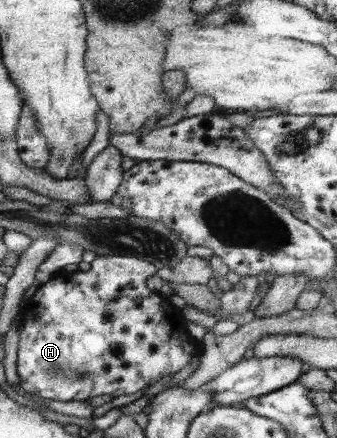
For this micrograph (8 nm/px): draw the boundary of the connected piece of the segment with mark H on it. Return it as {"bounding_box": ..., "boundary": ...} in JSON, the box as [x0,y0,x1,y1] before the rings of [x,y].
{"bounding_box":[16,254,200,401],"boundary":[[[119,254],[96,256],[90,264],[91,269],[88,271],[72,268],[56,274],[47,282],[41,284],[35,291],[34,297],[27,299],[26,305],[21,309],[19,316],[22,328],[18,337],[16,368],[20,386],[30,394],[46,399],[56,399],[56,401],[86,401],[92,399],[92,397],[98,397],[98,395],[112,395],[114,398],[119,395],[130,395],[130,393],[136,393],[136,391],[146,387],[150,382],[156,383],[167,375],[174,375],[199,354],[200,343],[187,333],[187,321],[182,311],[175,308],[167,297],[161,293],[154,293],[146,286],[148,277],[157,273],[156,266],[139,257]]]}

